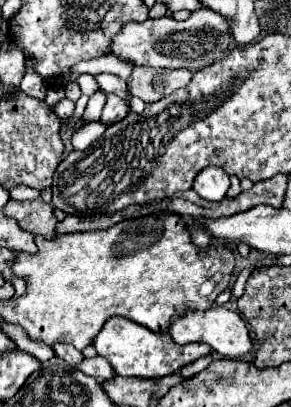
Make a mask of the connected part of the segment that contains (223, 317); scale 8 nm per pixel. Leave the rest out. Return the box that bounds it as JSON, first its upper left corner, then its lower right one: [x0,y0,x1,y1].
[168,306,252,358]

